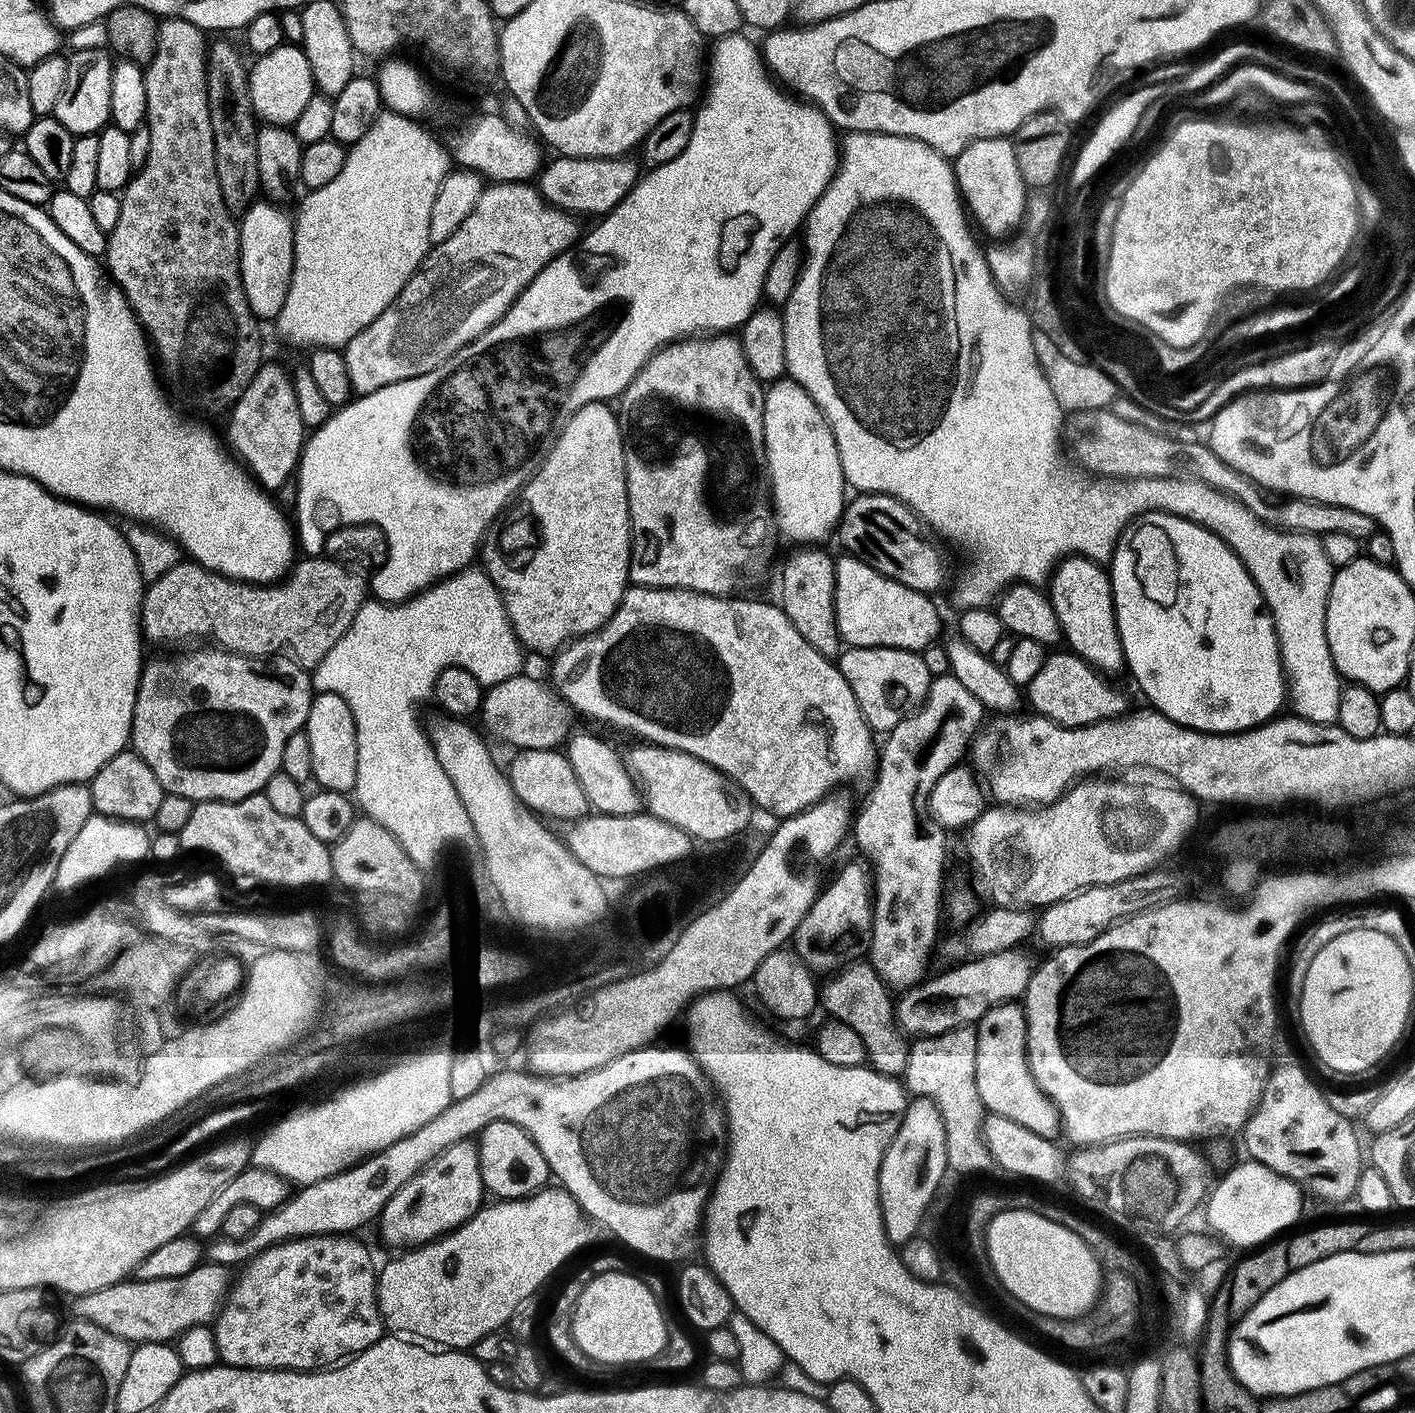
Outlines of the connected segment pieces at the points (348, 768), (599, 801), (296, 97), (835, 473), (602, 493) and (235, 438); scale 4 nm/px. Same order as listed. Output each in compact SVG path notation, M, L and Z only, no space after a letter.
M322 692L313 695L306 731L310 738L312 780L325 792L351 793L358 778L358 742L354 715L338 694Z
M575 731L566 742L565 755L578 778L589 805L597 812L610 816L626 816L637 813L642 806L638 786L623 759L602 739L588 733Z
M285 42L270 50L270 54L255 57L248 68L248 89L252 111L264 124L292 125L316 92L316 83L310 74L310 62L303 47Z
M781 378L767 385L764 394L764 458L766 475L770 485L773 509L780 510L783 504L789 504L796 515L796 524L788 524L788 516L777 511L774 516L774 528L796 546L816 546L835 533L844 512L846 497L844 488L846 481L842 470L842 462L838 458L838 446L834 442L834 434L830 430L830 422L822 414L822 410L808 396L808 391L797 380Z
M597 402L575 412L560 431L560 437L552 444L540 468L519 493L520 516L526 527L536 527L528 532L528 544L532 549L524 560L524 569L515 572L510 565L504 564L500 552L506 551L508 544L496 530L489 530L480 545L482 560L484 556L482 567L500 591L508 620L529 653L552 654L576 637L596 632L615 614L624 591L630 587L628 567L632 557L632 523L626 490L624 439L617 413L608 408L611 407L607 403Z
M261 363L254 382L246 386L246 394L238 398L228 418L227 447L261 488L273 490L293 479L306 443L306 429L302 414L298 414L298 400L287 371L284 373L276 364Z

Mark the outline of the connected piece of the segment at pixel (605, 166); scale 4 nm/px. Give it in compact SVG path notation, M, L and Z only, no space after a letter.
M557 155L552 159L540 169L538 191L553 208L560 208L577 218L607 216L614 206L618 206L618 202L622 202L622 198L626 198L628 191L642 175L641 161L636 158L574 158Z

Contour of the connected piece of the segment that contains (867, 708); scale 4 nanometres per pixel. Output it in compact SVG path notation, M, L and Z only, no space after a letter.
M845 647L838 656L838 667L842 678L850 682L850 690L854 690L854 698L858 698L858 706L866 718L869 728L876 734L887 734L898 722L902 722L923 704L928 696L928 687L934 677L926 668L921 653L902 650L901 648L853 648Z

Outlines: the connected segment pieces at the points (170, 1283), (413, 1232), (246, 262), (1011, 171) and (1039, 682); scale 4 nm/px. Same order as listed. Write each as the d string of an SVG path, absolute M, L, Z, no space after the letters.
M201 1262L194 1270L190 1270L190 1274L182 1274L178 1278L158 1278L150 1281L125 1278L102 1290L94 1290L85 1296L75 1297L75 1315L86 1322L94 1322L94 1326L102 1326L102 1330L110 1330L110 1334L127 1340L133 1346L172 1342L189 1332L191 1328L203 1328L215 1321L224 1306L229 1287L234 1279L233 1273L228 1272L231 1271L227 1264Z
M471 1139L454 1142L386 1202L378 1217L380 1236L392 1250L419 1248L462 1226L485 1203L480 1153Z
M271 202L253 203L247 212L243 213L239 221L240 230L240 273L242 274L242 286L246 290L246 302L250 302L250 310L261 322L275 321L276 316L282 310L282 302L286 302L286 294L290 290L290 278L294 266L294 220L291 215L284 213L281 205Z
M991 136L985 140L972 141L966 150L954 157L954 171L956 187L960 189L967 211L976 215L977 222L992 238L1011 237L1017 231L1015 228L1025 223L1030 196L1026 191L1022 170L1018 170L1016 144L1009 137Z
M1052 650L1047 653L1042 662L1042 670L1034 674L1034 678L1026 686L1026 700L1032 703L1033 713L1045 716L1048 720L1054 721L1065 728L1080 728L1083 724L1097 724L1100 720L1111 720L1115 717L1125 715L1129 711L1130 705L1124 697L1124 692L1120 688L1115 688L1111 684L1111 679L1105 678L1097 672L1091 664L1088 664L1082 657L1077 656L1071 650Z

